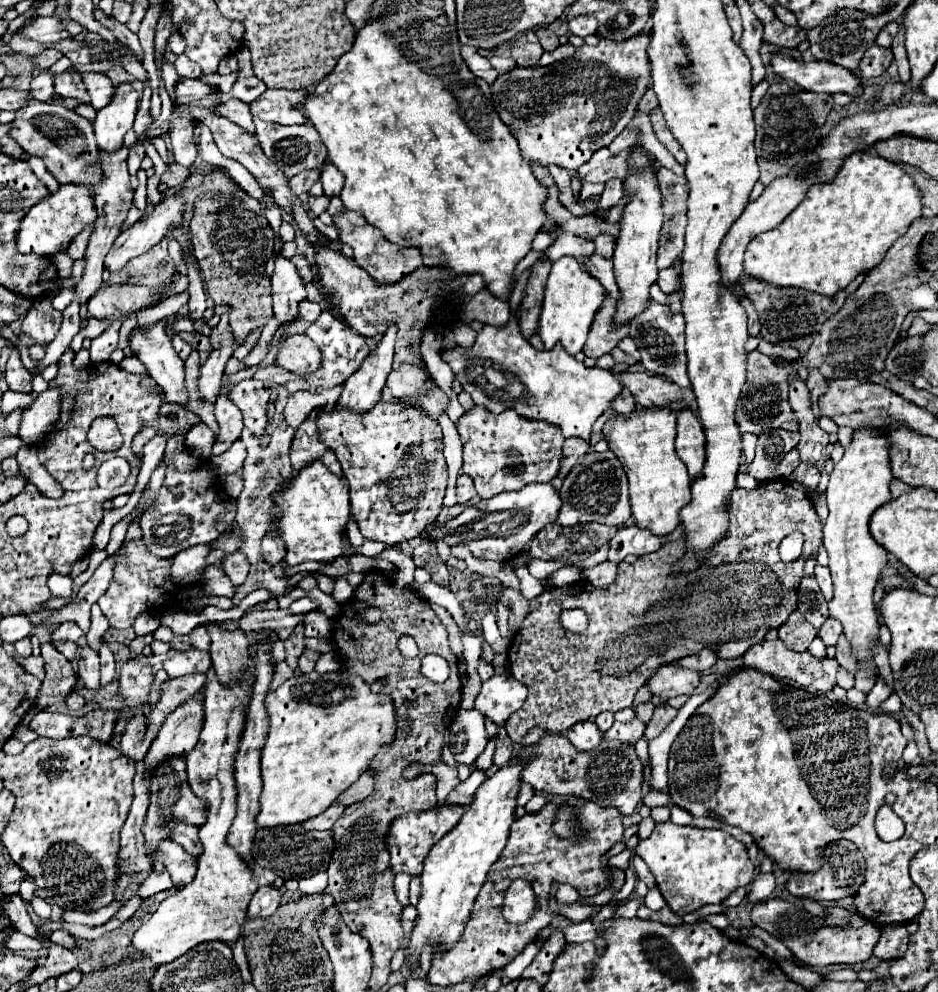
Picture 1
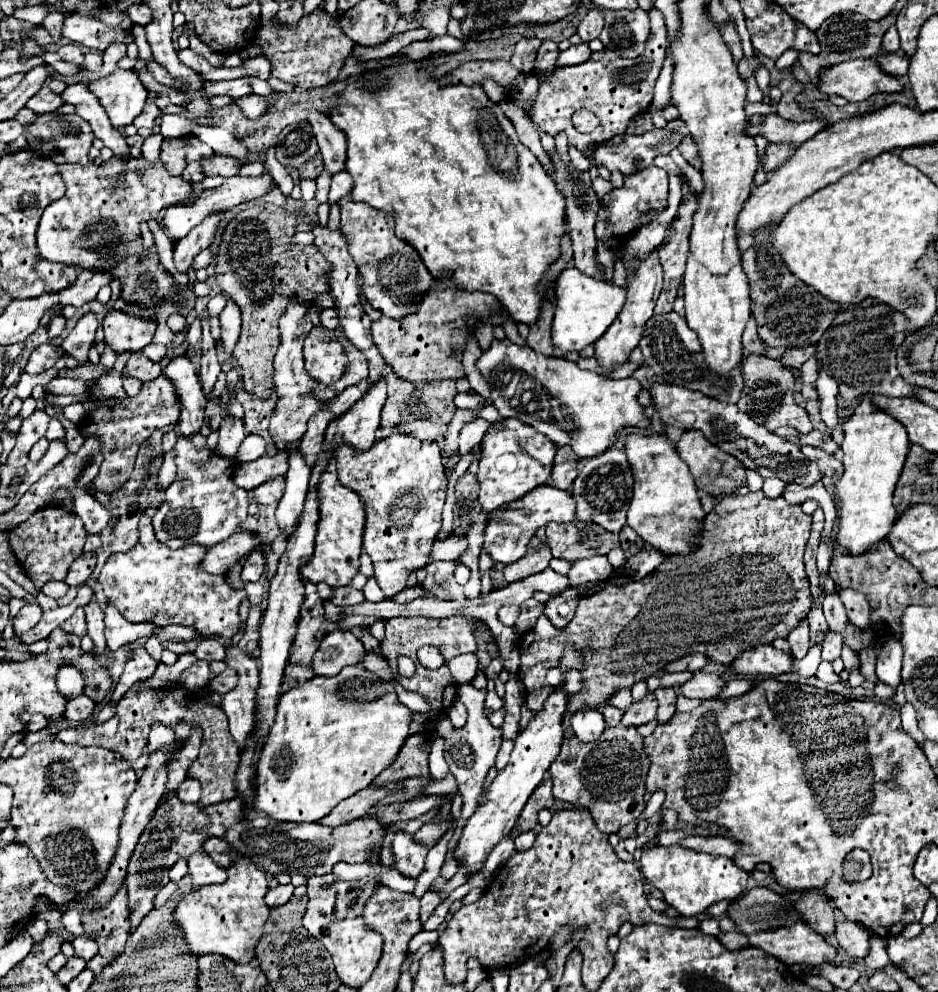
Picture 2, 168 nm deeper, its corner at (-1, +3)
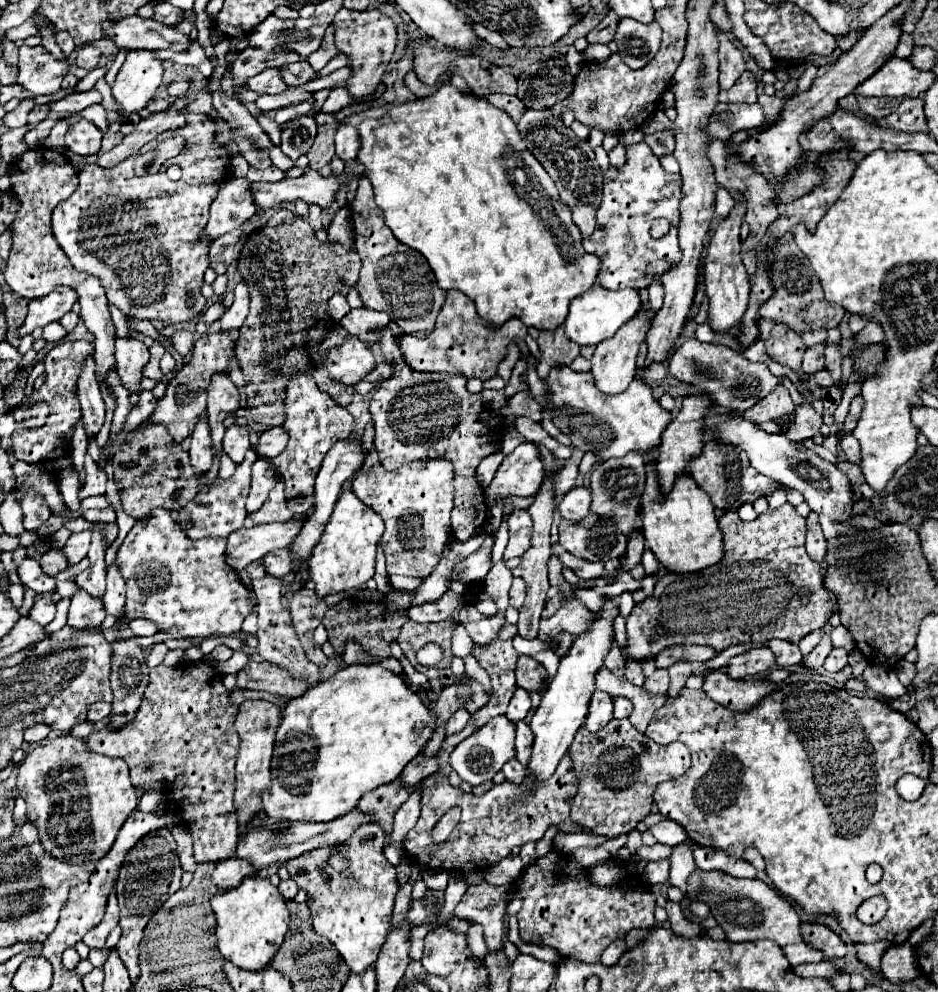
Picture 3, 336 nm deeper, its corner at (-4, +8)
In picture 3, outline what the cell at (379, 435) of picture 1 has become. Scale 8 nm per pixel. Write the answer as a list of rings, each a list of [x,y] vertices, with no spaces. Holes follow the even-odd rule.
[[[423,459],[409,461],[395,471],[387,471],[381,463],[373,467],[361,467],[353,473],[349,483],[351,491],[373,511],[377,511],[385,521],[385,533],[379,541],[387,559],[387,575],[407,575],[407,577],[427,577],[437,565],[445,541],[451,537],[451,509],[453,509],[453,465],[449,459]]]

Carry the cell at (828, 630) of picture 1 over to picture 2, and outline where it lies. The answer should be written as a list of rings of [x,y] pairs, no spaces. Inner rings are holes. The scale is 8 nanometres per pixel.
[[[826,634],[826,640],[822,644],[822,660],[824,662],[834,662],[840,656],[842,646],[844,646],[842,636],[838,636],[838,634]]]

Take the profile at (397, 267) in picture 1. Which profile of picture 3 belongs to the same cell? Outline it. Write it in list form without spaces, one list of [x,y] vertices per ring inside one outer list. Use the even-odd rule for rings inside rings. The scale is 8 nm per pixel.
[[[367,177],[359,181],[355,199],[351,203],[353,227],[355,227],[355,249],[361,257],[361,277],[357,281],[357,291],[367,309],[385,311],[393,321],[413,335],[427,335],[435,325],[435,317],[445,301],[445,291],[439,289],[435,275],[421,253],[409,249],[391,233],[385,225],[381,209],[373,199],[373,185]]]

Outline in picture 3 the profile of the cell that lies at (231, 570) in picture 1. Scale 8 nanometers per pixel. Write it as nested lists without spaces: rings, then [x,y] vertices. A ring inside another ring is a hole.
[[[281,549],[277,553],[267,553],[261,559],[261,565],[265,567],[267,575],[273,575],[273,577],[287,575],[291,571],[291,555],[289,555],[289,549]]]

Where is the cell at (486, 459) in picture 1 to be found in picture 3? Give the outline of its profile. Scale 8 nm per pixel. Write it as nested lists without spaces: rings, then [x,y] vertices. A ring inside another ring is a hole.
[[[521,443],[509,453],[499,465],[493,481],[485,487],[485,499],[489,507],[495,507],[501,497],[533,495],[543,483],[543,459],[539,453],[539,445]]]

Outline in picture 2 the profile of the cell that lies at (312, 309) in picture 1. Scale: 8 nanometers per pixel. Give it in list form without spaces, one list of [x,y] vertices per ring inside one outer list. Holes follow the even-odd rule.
[[[328,308],[328,310],[322,310],[322,326],[326,326],[326,328],[330,328],[330,330],[336,330],[338,328],[338,310],[334,310],[334,308]]]

